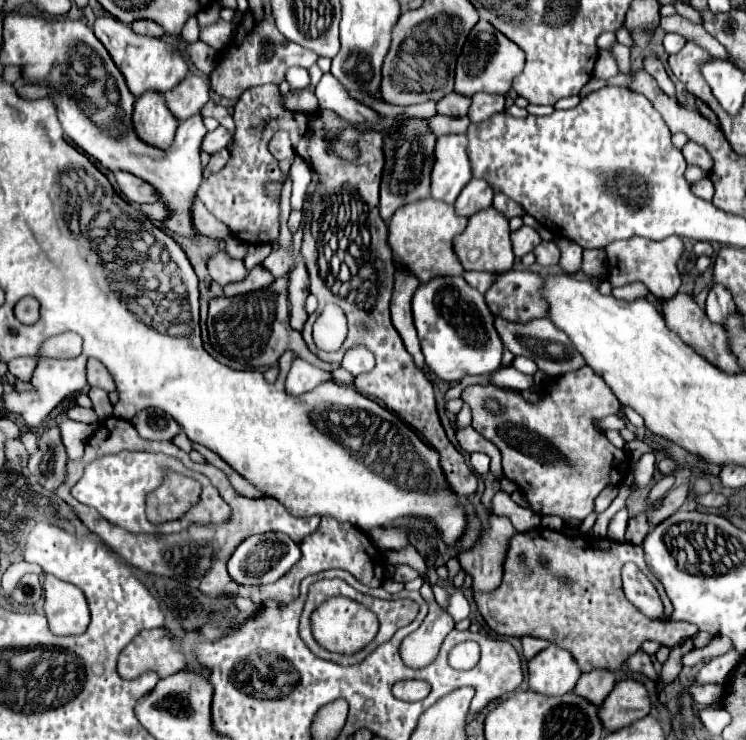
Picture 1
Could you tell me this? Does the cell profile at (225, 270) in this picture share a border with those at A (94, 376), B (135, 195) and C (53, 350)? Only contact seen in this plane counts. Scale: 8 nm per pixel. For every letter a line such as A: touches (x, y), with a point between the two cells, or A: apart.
A: apart
B: apart
C: apart

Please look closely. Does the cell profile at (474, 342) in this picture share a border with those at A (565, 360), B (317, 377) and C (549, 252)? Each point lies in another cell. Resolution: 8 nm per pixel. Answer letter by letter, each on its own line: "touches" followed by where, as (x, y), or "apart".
A: touches (497, 333)
B: apart
C: apart

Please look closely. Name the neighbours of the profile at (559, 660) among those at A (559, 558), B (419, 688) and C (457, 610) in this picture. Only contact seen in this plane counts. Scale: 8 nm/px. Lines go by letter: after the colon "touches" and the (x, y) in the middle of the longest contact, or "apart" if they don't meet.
A: touches (571, 654)
B: apart
C: apart

